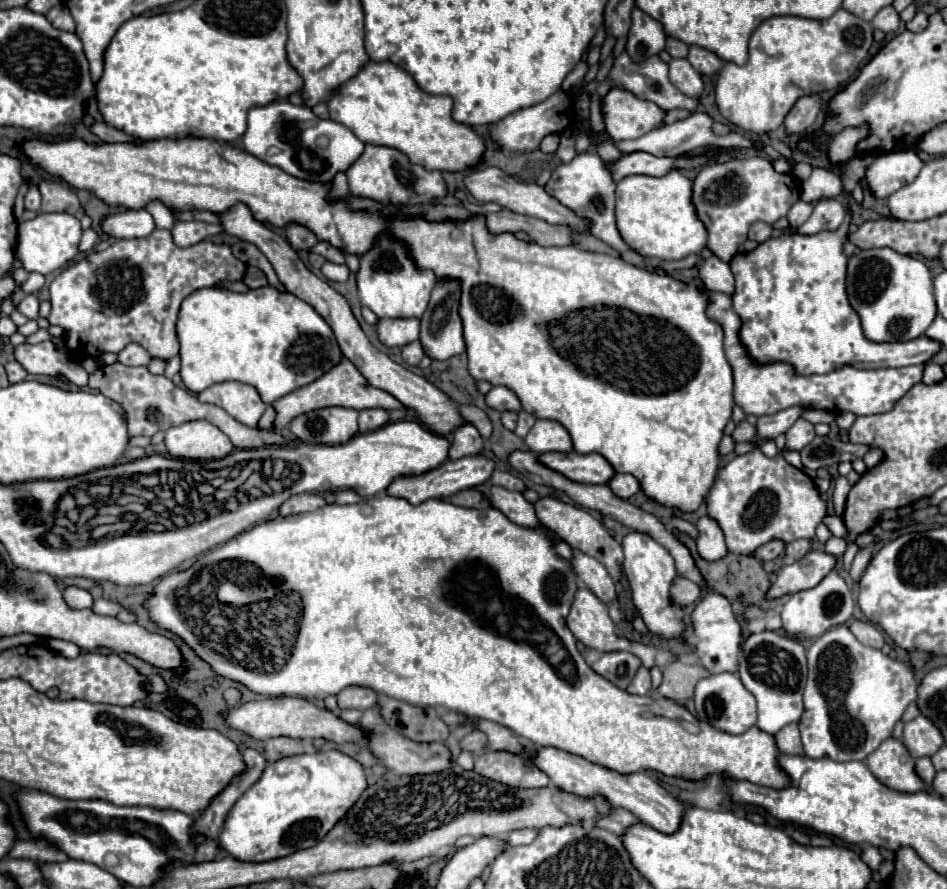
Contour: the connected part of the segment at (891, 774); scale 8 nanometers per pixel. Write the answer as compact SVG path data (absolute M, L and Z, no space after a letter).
M888 737L872 755L868 755L866 765L890 789L914 793L926 787L914 771L914 759L908 749L894 737Z

